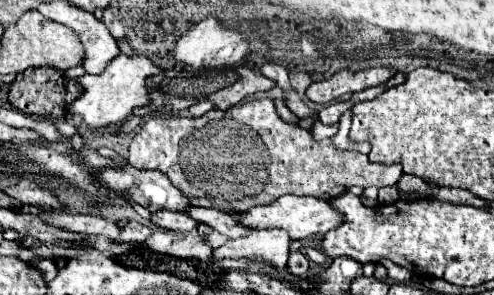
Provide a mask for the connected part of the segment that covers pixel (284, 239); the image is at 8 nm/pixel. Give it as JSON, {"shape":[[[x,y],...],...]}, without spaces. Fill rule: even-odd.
{"shape":[[[252,229],[246,237],[232,239],[220,249],[214,249],[214,259],[262,259],[284,269],[290,253],[292,237],[282,229]]]}

